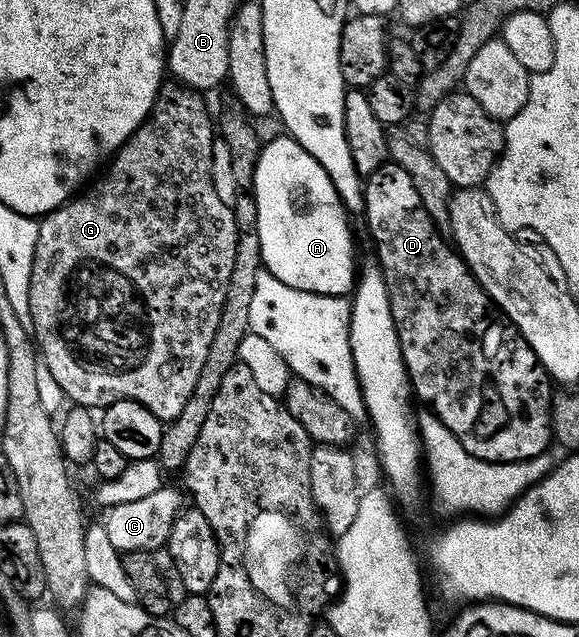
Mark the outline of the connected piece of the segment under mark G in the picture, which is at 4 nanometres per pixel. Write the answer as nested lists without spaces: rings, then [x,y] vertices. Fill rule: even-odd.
[[[165,87],[158,92],[157,100],[153,102],[153,109],[146,121],[117,150],[108,162],[109,174],[106,177],[98,176],[97,186],[86,197],[70,199],[40,218],[30,279],[30,313],[33,320],[31,333],[35,338],[40,360],[47,363],[51,375],[55,375],[55,383],[59,383],[66,398],[74,406],[90,411],[101,411],[106,405],[114,405],[120,401],[134,401],[147,407],[147,411],[151,411],[151,415],[155,415],[163,423],[177,419],[191,399],[196,383],[203,374],[208,349],[215,339],[220,315],[223,314],[224,300],[227,299],[228,283],[231,282],[231,271],[235,264],[237,235],[232,208],[223,203],[223,199],[219,199],[215,183],[211,179],[215,121],[209,118],[205,101],[201,98],[204,96],[200,92],[184,87],[173,88],[177,89]]]

